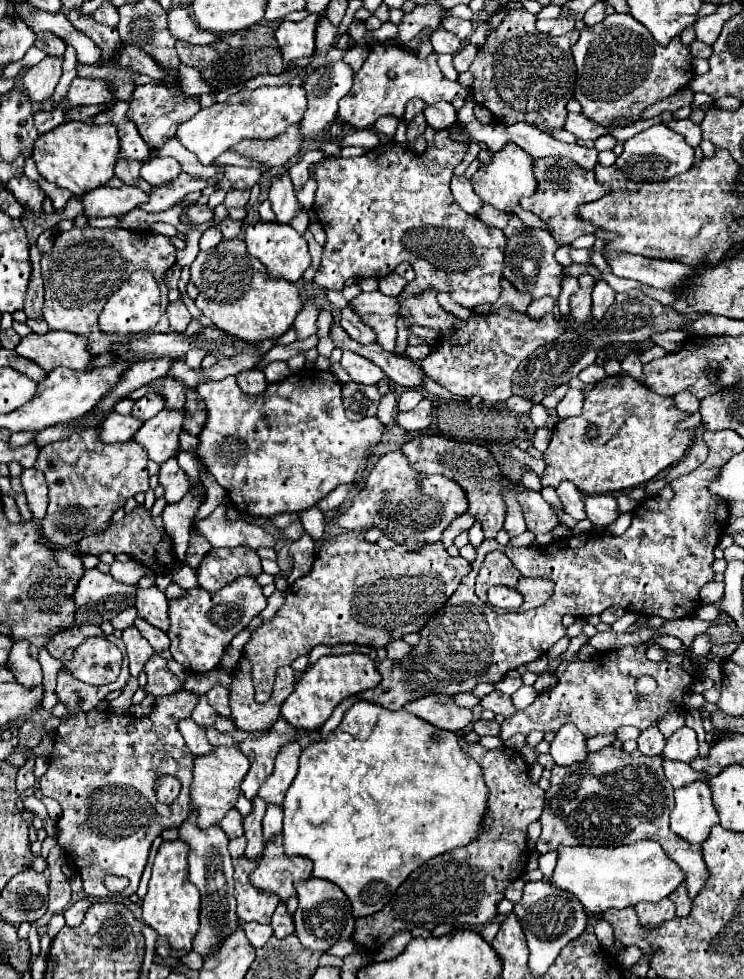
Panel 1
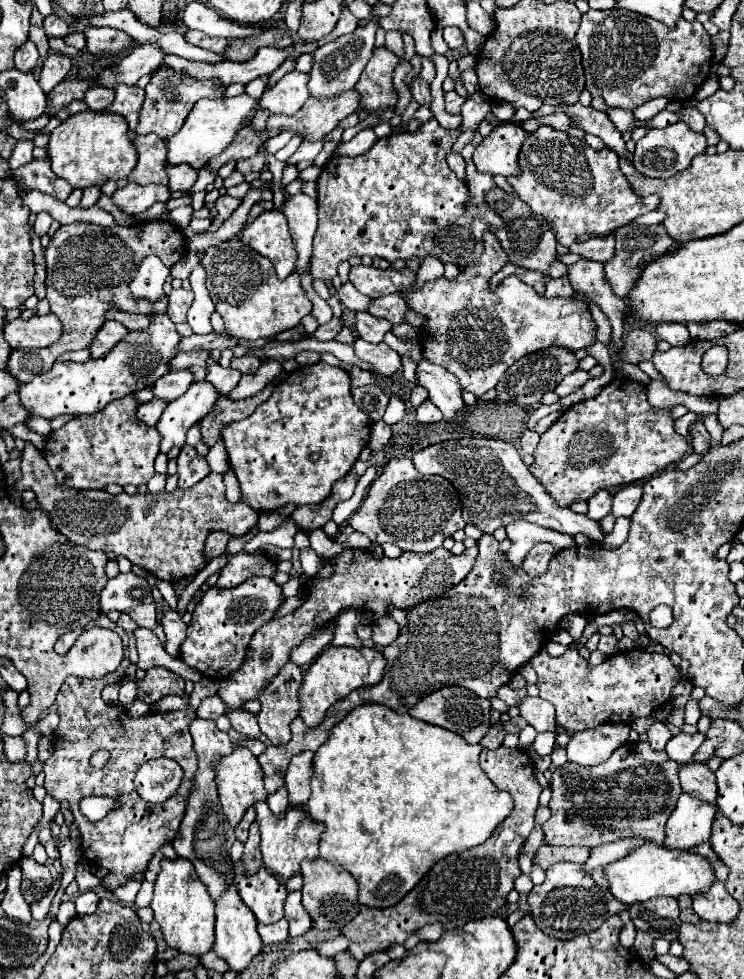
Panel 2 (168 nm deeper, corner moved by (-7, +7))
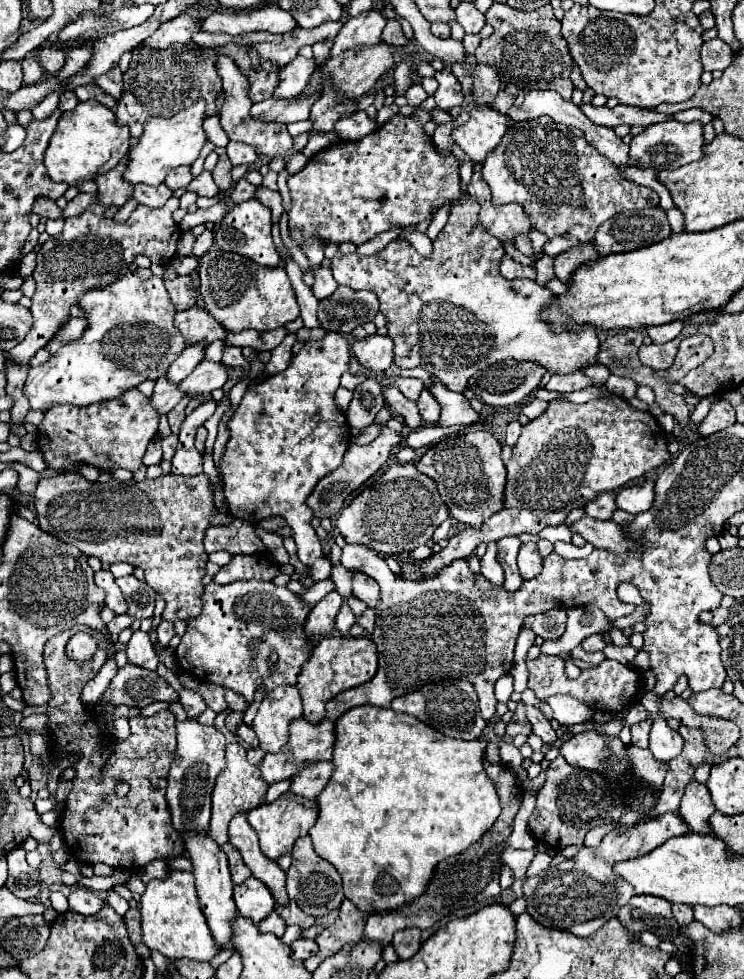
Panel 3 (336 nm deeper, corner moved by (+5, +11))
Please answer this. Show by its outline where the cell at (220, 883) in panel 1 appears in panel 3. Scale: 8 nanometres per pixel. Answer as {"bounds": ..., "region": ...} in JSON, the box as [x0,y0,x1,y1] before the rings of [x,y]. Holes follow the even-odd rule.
{"bounds":[166,720,226,834],"region":[[[196,720],[176,722],[176,740],[178,746],[166,778],[168,780],[166,798],[172,814],[172,824],[180,834],[188,830],[206,832],[210,824],[210,796],[212,796],[214,780],[226,768],[226,760],[224,760],[226,740],[224,734],[218,732],[214,726],[204,726]]]}

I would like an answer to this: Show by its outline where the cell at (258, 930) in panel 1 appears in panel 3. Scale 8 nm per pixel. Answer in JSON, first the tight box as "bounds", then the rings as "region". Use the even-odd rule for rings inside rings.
{"bounds":[258,910,286,938],"region":[[[272,910],[264,920],[262,920],[262,924],[258,926],[260,928],[260,932],[272,932],[272,934],[276,934],[278,938],[284,934],[284,930],[286,930],[286,922],[282,920],[282,916],[276,912],[276,910]]]}

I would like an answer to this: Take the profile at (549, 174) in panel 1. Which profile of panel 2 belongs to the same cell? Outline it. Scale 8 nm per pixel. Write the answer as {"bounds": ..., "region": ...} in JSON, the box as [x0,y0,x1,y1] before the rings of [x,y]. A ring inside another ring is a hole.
{"bounds":[510,126,658,246],"region":[[[540,126],[522,146],[522,176],[510,178],[510,186],[554,228],[558,244],[570,246],[582,234],[606,236],[610,230],[632,222],[654,210],[658,196],[636,196],[618,168],[618,154],[594,150],[584,140],[576,140],[552,126]]]}

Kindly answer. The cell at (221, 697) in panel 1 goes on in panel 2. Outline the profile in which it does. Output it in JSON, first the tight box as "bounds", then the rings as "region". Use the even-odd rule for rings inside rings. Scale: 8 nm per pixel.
{"bounds":[226,708,260,738],"region":[[[226,708],[226,716],[232,722],[232,728],[248,738],[258,738],[260,736],[260,728],[256,722],[256,716],[242,710],[242,708]]]}

